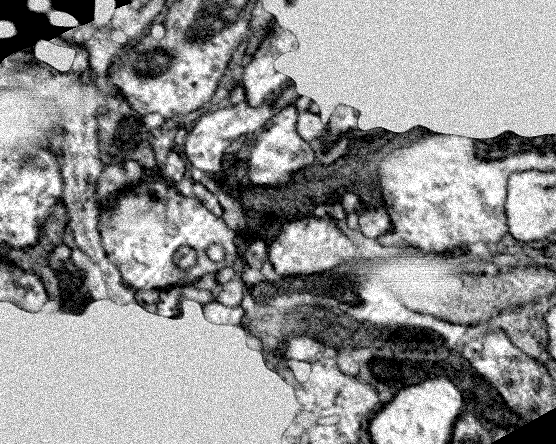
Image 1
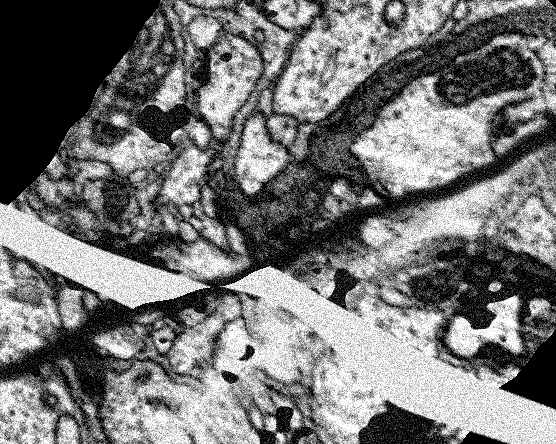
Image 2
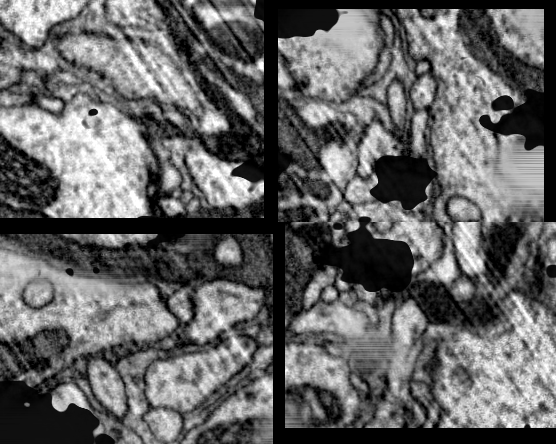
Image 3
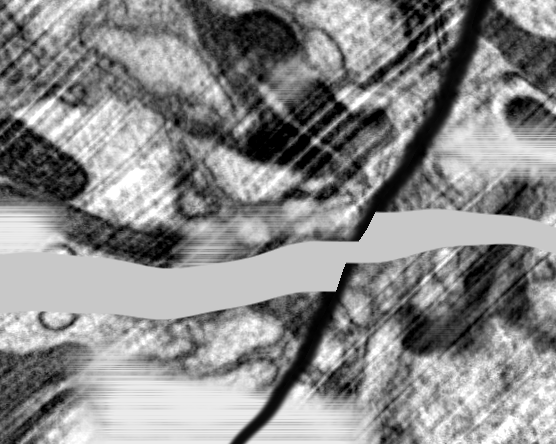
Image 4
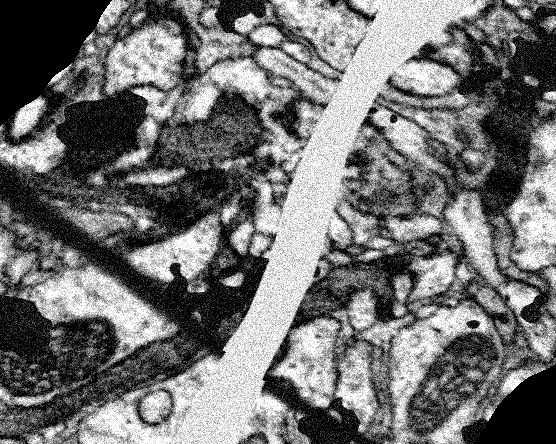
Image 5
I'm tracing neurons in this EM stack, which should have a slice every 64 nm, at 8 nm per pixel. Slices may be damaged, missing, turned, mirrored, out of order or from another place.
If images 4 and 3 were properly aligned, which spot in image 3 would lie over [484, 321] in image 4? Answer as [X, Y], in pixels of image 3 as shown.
[505, 298]

